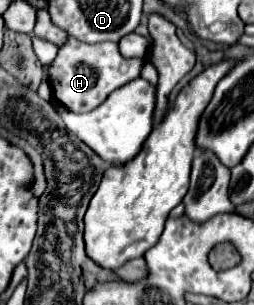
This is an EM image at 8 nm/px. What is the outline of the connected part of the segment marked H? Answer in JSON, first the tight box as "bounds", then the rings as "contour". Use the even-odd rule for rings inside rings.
{"bounds":[47,35,145,113],"contour":[[[69,35],[67,41],[59,47],[53,63],[47,65],[47,75],[53,95],[61,105],[65,105],[73,113],[87,113],[99,107],[109,97],[109,93],[141,77],[141,69],[145,63],[145,57],[123,57],[117,43],[105,41],[89,45]]]}

